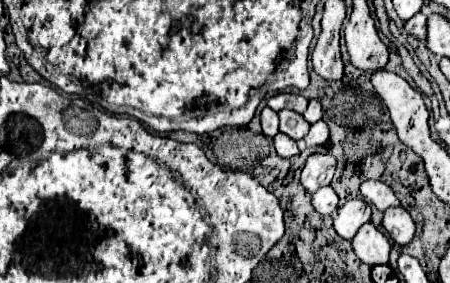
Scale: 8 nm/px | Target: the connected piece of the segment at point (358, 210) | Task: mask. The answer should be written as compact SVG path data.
M350 200L342 208L338 208L334 216L334 230L346 238L352 240L354 234L360 230L362 224L370 222L370 206L364 200Z

